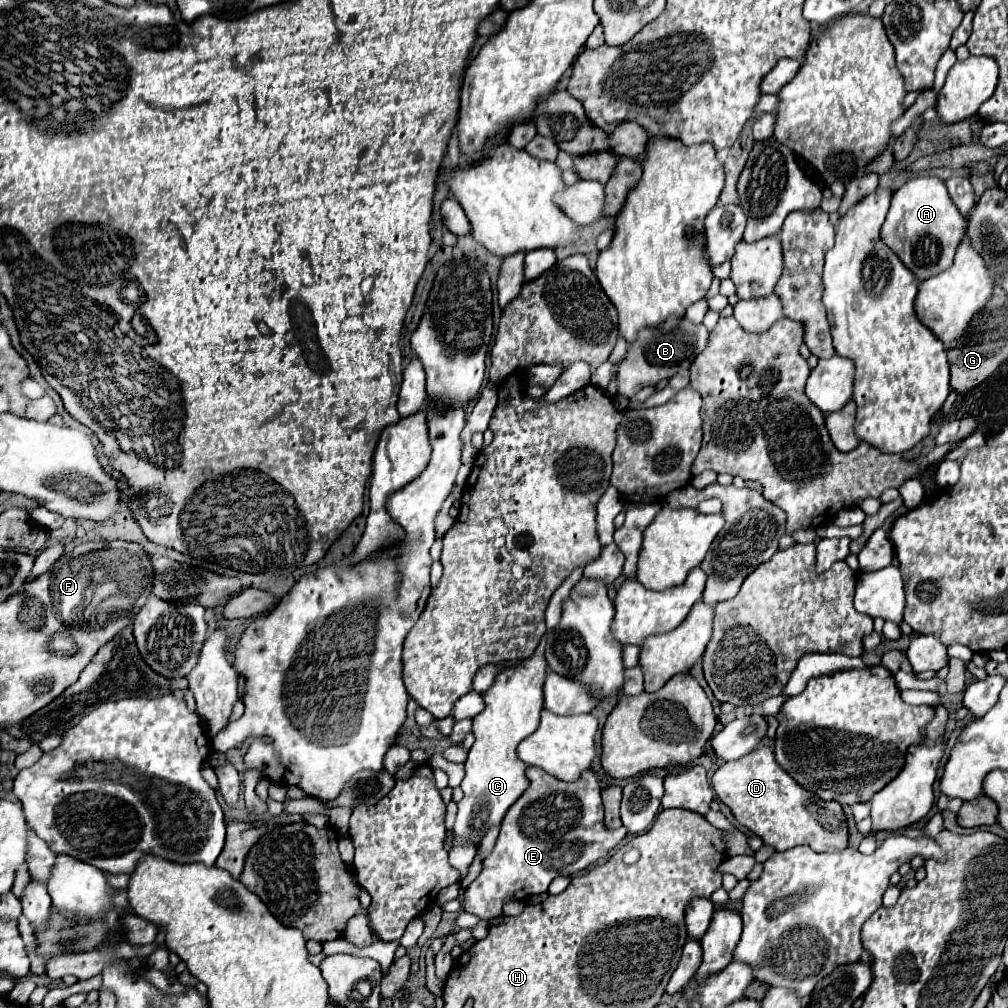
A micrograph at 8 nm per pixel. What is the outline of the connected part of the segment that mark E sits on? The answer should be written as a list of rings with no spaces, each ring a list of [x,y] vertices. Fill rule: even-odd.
[[[537,766],[525,772],[529,786],[523,796],[507,810],[499,838],[491,854],[483,860],[481,874],[469,884],[463,910],[479,918],[499,916],[507,900],[523,900],[531,894],[547,892],[557,876],[573,876],[605,858],[625,836],[621,826],[609,830],[603,824],[601,788],[591,770],[575,782],[559,782]]]

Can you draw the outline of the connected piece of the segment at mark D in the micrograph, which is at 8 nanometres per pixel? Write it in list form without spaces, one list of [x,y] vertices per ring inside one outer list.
[[[759,746],[751,754],[719,766],[713,774],[713,790],[717,798],[729,806],[735,820],[757,834],[765,846],[775,848],[775,852],[801,844],[815,852],[837,852],[847,848],[849,828],[841,804],[835,800],[825,802],[795,784],[795,780],[779,768],[769,746]]]

